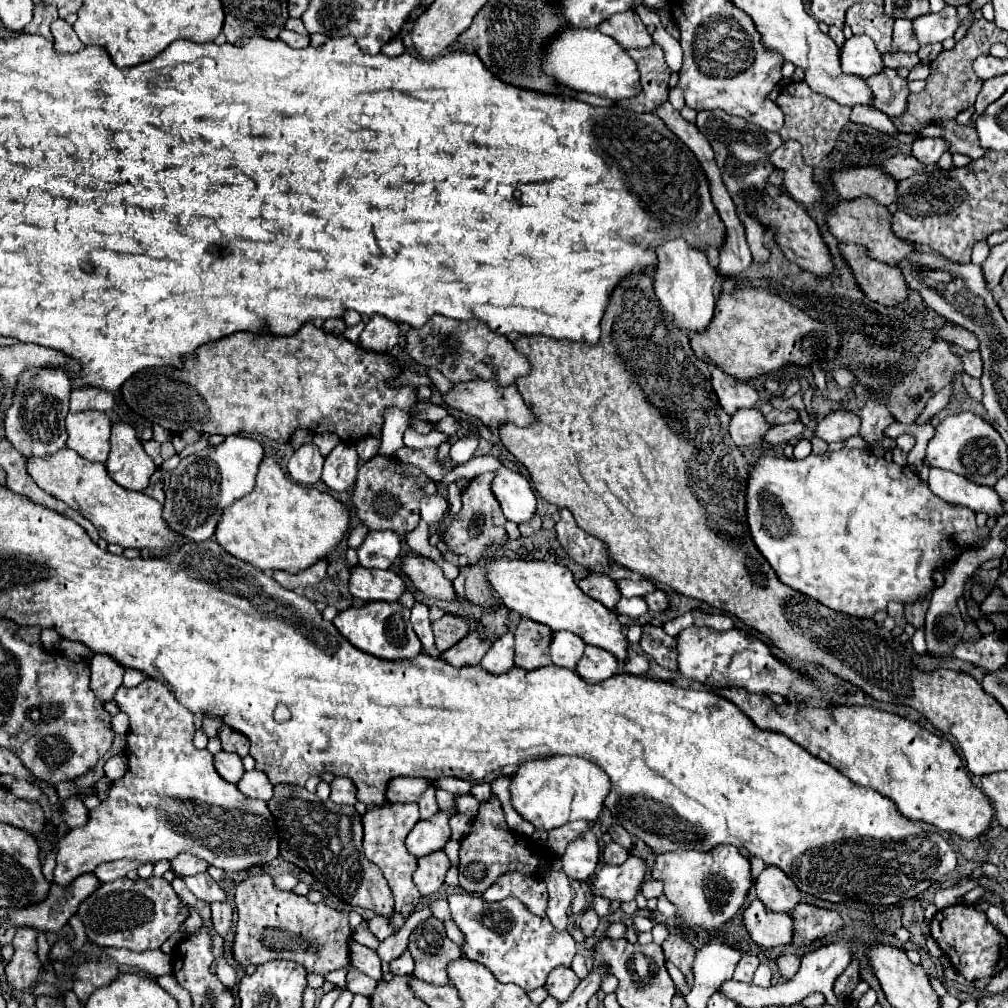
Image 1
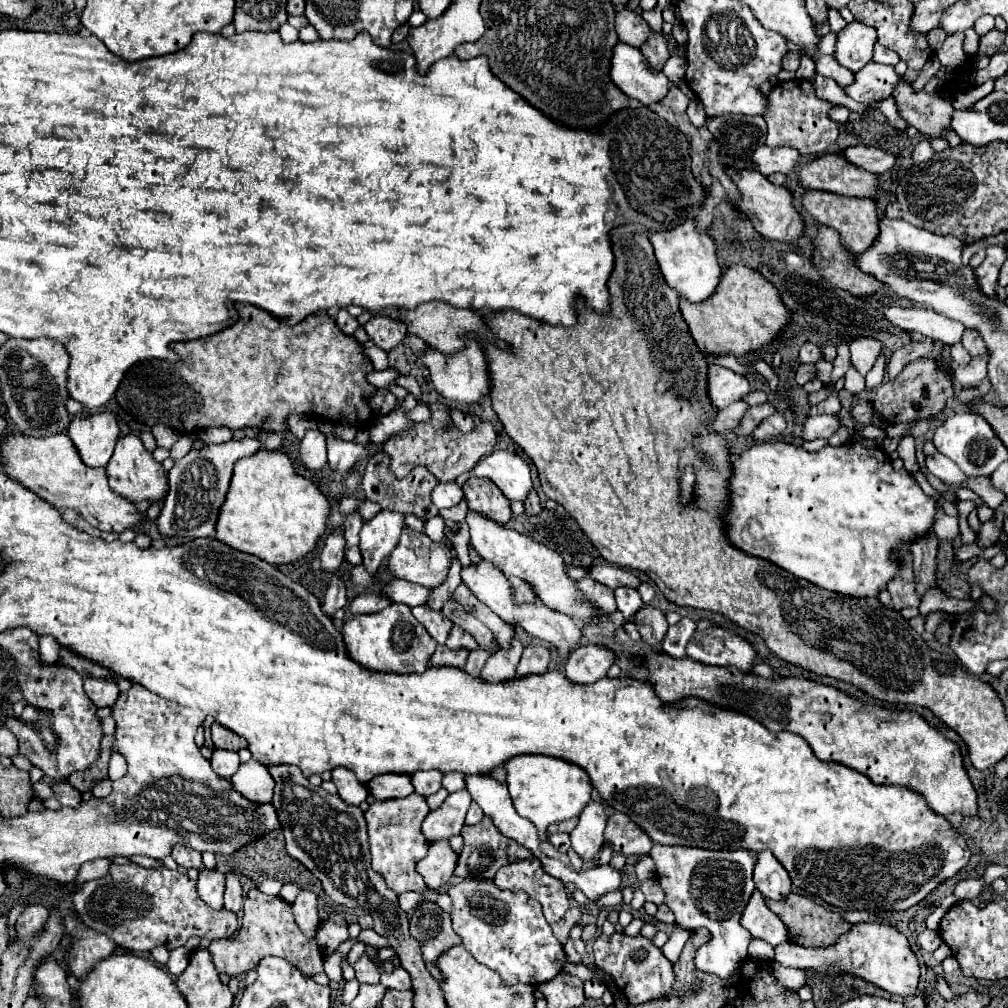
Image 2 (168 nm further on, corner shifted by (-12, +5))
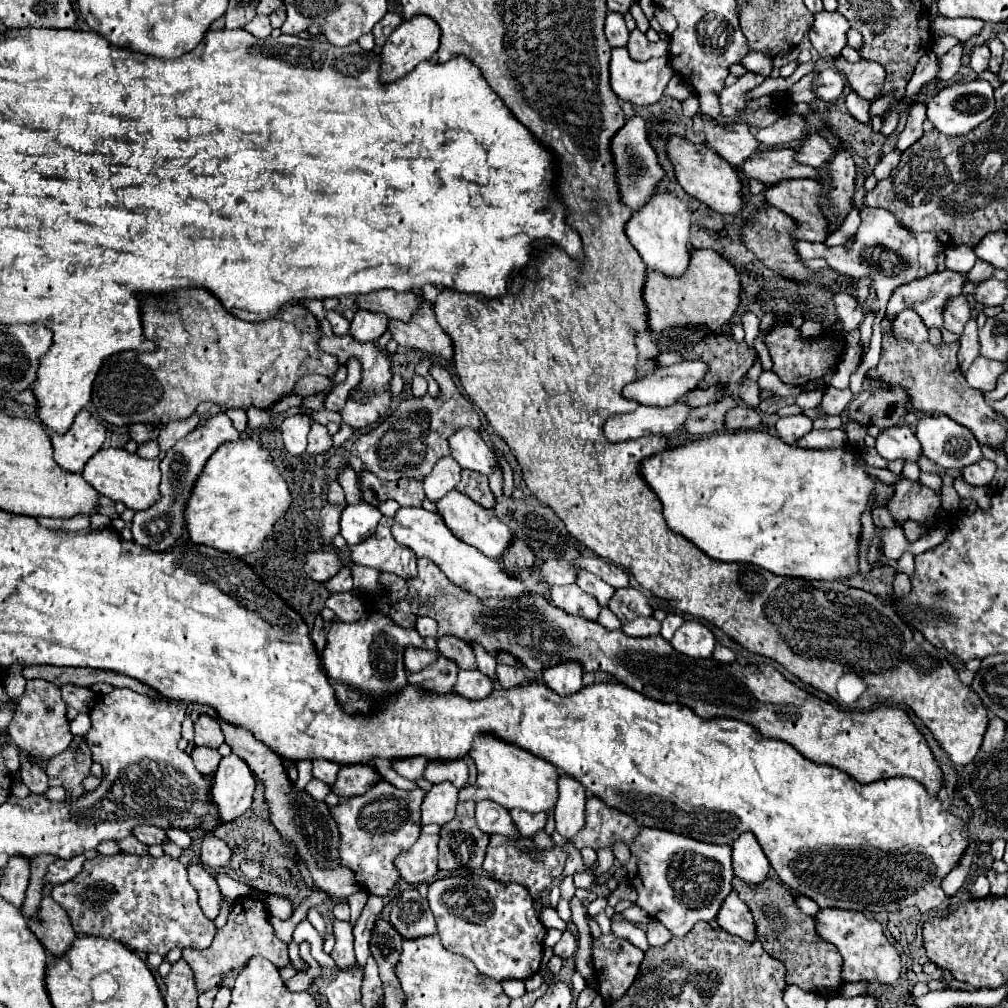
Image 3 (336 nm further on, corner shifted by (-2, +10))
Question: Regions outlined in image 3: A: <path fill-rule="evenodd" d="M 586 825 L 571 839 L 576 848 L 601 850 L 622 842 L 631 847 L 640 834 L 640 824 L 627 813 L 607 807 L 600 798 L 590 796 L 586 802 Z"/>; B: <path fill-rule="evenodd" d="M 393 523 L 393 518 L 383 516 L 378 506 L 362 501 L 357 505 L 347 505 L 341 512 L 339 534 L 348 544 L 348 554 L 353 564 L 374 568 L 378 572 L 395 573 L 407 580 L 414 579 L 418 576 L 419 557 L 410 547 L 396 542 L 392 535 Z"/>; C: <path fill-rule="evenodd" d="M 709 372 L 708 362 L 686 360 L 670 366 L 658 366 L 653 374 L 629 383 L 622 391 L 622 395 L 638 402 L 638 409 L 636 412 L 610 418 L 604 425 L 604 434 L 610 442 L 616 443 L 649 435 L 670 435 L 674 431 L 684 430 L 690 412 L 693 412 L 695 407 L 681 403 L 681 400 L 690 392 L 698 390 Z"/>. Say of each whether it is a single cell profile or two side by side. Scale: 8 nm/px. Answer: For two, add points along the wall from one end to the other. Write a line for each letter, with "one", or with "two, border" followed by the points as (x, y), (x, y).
A: one
B: two, border (382, 515), (376, 528), (368, 538), (348, 547)
C: two, border (680, 402), (675, 402), (669, 406), (639, 404)

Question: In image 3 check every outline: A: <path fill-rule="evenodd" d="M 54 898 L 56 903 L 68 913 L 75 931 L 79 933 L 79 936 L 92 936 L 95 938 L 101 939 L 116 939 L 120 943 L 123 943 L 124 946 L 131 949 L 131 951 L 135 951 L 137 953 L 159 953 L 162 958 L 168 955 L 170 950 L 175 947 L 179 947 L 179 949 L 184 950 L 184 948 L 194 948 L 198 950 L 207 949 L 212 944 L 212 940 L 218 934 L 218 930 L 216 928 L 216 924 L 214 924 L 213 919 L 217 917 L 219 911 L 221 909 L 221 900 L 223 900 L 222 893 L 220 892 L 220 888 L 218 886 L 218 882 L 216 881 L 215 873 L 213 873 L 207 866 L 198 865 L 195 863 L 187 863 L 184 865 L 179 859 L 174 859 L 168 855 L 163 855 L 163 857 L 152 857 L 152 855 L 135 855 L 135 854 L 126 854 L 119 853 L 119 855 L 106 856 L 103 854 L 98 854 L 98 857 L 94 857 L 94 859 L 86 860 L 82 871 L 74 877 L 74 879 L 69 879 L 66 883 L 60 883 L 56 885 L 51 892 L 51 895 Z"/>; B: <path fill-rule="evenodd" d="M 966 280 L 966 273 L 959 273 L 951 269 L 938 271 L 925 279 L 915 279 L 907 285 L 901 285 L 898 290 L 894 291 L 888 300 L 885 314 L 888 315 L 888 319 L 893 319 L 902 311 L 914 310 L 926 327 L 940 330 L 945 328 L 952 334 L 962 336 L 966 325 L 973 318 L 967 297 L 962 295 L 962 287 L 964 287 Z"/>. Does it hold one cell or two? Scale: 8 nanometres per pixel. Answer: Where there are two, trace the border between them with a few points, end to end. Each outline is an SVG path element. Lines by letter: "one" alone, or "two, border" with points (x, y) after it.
A: two, border (186, 865), (187, 879), (197, 895), (199, 907), (212, 920)
B: two, border (961, 295), (952, 298), (945, 305), (943, 315), (943, 325), (945, 327)

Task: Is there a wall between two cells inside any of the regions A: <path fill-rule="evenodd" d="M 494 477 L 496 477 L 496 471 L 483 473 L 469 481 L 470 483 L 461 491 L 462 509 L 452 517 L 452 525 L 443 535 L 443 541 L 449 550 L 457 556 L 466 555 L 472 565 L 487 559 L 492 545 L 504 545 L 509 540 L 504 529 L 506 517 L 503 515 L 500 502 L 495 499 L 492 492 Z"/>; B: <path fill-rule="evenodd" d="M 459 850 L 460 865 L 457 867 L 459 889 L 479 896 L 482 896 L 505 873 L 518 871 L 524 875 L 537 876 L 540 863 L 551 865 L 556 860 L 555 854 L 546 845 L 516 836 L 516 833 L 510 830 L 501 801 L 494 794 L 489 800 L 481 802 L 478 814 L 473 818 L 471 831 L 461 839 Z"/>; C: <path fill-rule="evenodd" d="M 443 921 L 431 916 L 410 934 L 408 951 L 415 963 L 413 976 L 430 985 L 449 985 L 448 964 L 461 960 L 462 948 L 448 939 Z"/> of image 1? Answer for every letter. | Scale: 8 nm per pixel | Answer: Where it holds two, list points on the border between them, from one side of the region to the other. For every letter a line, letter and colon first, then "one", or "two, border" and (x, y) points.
A: one
B: one
C: one

